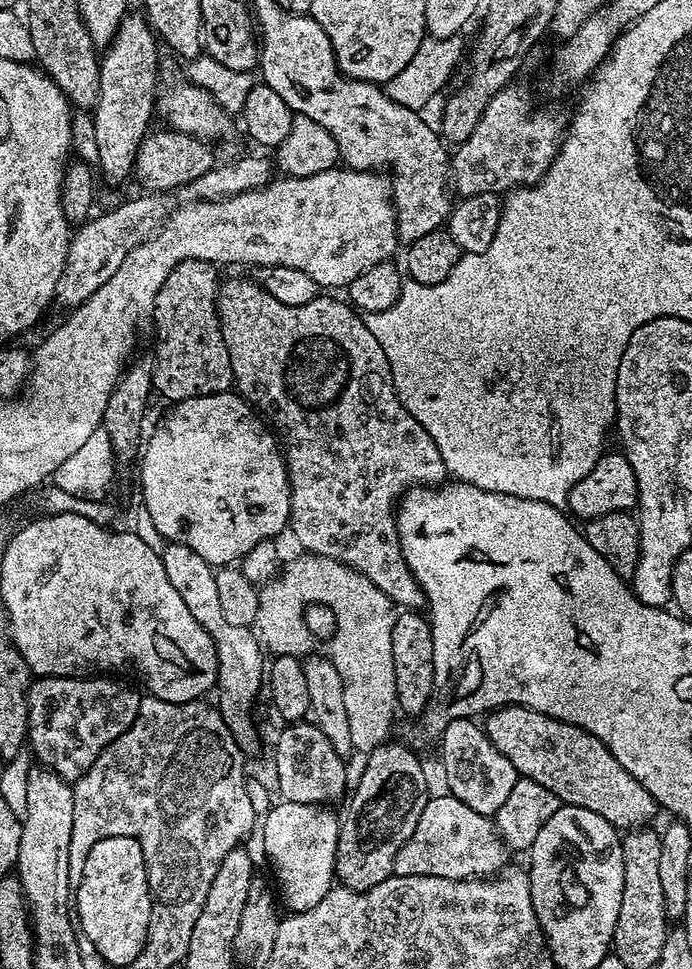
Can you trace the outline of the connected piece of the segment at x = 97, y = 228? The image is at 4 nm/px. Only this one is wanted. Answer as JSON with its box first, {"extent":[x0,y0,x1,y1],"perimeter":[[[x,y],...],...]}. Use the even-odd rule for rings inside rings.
{"extent":[55,194,170,310],"perimeter":[[[140,194],[137,200],[128,200],[110,212],[104,212],[101,216],[96,214],[83,221],[68,241],[66,266],[56,287],[55,303],[66,310],[85,304],[90,294],[94,294],[94,290],[98,290],[98,286],[102,286],[102,282],[106,282],[110,274],[126,262],[126,254],[148,239],[168,219],[170,207],[164,200],[167,199],[160,194]]]}

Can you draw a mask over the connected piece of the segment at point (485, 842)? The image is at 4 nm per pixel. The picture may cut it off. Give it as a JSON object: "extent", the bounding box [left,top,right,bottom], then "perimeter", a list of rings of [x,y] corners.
{"extent":[393,797,509,880],"perimeter":[[[434,797],[424,804],[412,832],[400,844],[393,873],[398,876],[437,876],[455,880],[491,878],[505,867],[509,849],[496,833],[493,821],[466,806],[458,797]]]}

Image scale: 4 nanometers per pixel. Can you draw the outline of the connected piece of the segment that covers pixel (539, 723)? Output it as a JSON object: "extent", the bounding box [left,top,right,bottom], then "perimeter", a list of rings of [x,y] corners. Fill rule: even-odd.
{"extent":[482,706,658,830],"perimeter":[[[505,706],[487,713],[482,727],[484,733],[490,738],[490,742],[502,755],[510,758],[514,770],[526,780],[538,782],[550,794],[559,798],[561,805],[573,804],[586,810],[594,810],[594,814],[602,814],[606,822],[610,822],[617,830],[640,830],[655,818],[658,813],[656,799],[634,778],[634,774],[627,772],[610,754],[608,747],[594,734],[590,734],[584,728],[573,724],[567,724],[561,720],[550,720],[546,714],[536,712],[532,708],[523,706]]]}

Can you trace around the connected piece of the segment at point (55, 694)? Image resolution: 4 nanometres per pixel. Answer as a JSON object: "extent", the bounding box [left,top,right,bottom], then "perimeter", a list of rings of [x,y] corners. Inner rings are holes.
{"extent":[27,674,142,782],"perimeter":[[[76,674],[41,676],[28,685],[27,743],[30,748],[32,744],[32,752],[43,767],[69,782],[80,780],[102,750],[131,726],[142,699],[141,693],[116,680],[107,680],[107,675],[89,676],[89,680],[79,680]]]}

